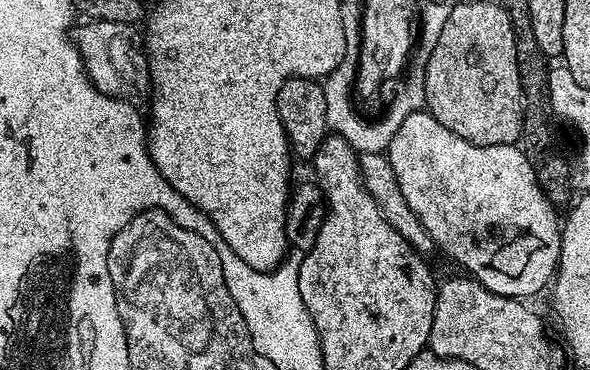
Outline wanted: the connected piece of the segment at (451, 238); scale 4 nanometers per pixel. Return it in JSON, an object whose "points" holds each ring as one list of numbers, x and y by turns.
{"points":[[421,110,409,114,398,126,386,155,410,210,426,226,433,245,453,256,469,277,494,294,517,298,529,298,553,283,560,262,562,220,556,217,557,209,540,188,535,170,520,146,474,146,466,138,458,138,454,130,446,130,427,110]]}

